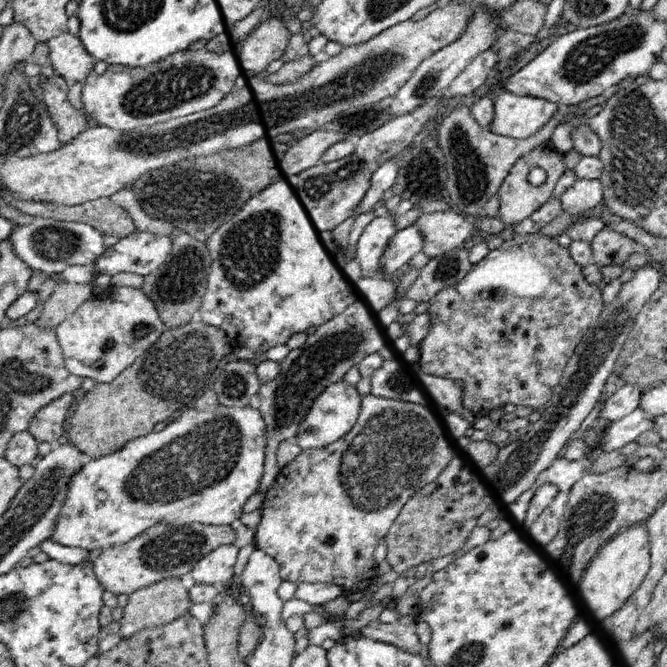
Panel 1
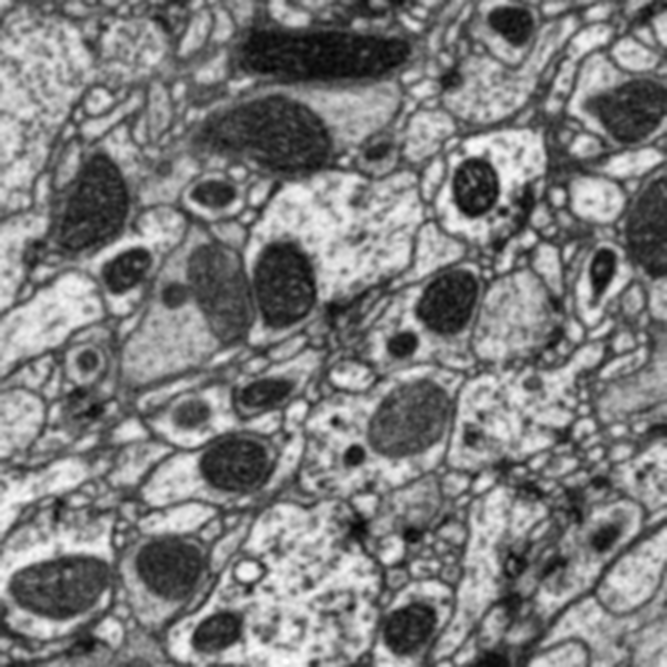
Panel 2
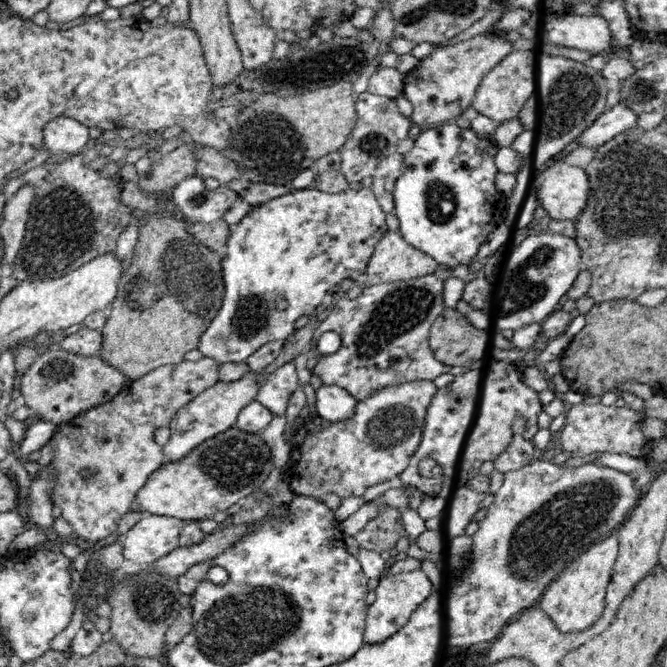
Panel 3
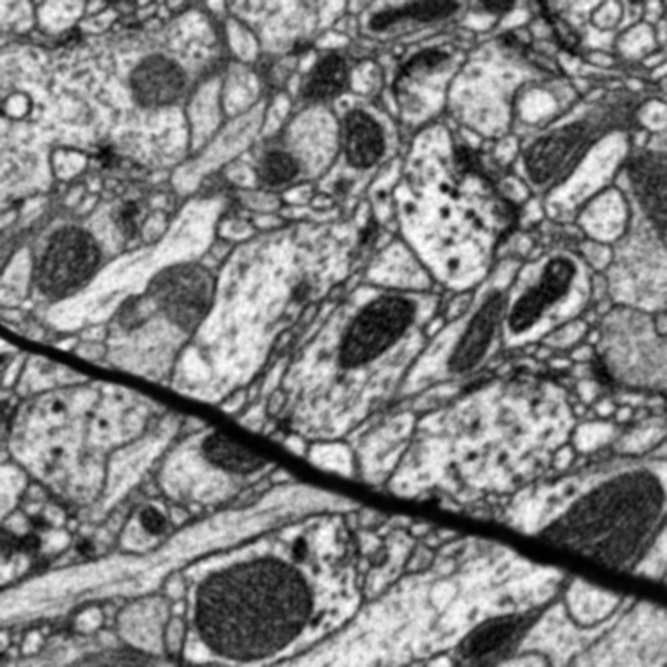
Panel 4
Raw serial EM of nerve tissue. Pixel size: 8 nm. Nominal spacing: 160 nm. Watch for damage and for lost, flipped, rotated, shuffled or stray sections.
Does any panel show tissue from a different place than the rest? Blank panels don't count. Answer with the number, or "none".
none

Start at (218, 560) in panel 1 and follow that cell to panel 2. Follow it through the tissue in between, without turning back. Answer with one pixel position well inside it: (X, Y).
(191, 518)

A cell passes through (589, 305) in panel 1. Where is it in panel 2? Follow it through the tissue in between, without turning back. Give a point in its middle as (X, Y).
(517, 317)

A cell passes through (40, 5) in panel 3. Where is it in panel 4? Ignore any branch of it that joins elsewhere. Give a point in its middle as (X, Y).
(10, 12)

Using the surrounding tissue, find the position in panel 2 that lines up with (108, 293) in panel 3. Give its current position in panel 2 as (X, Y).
(145, 286)

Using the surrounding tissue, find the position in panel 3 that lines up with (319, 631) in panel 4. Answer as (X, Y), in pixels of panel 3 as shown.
(325, 644)

